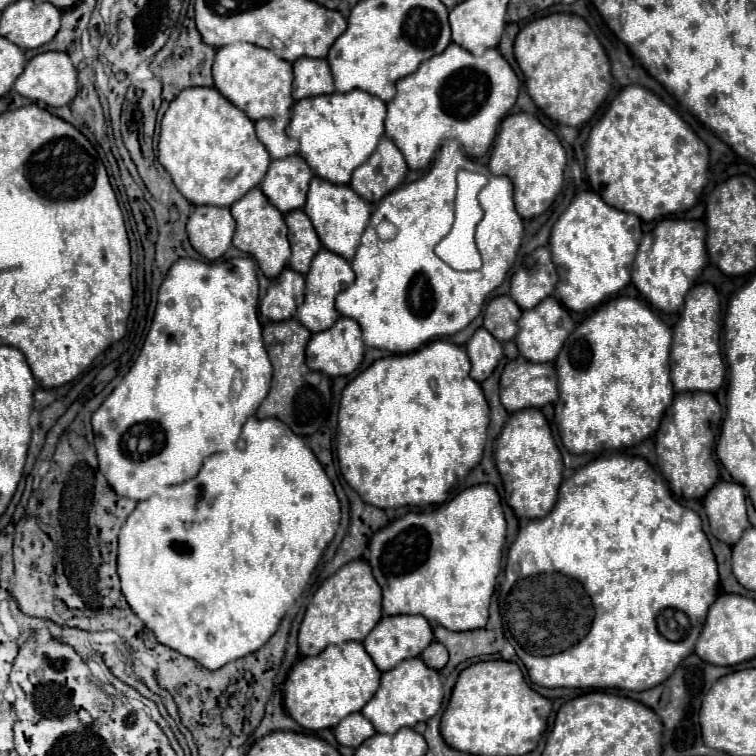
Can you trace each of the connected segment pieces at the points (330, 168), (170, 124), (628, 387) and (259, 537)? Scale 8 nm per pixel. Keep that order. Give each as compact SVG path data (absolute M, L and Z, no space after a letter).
M352 90L348 94L334 92L296 102L286 134L300 142L300 154L316 176L326 178L328 182L348 184L350 174L376 150L378 140L384 134L384 118L386 102L380 98L364 90Z
M186 88L170 102L162 118L158 162L194 206L232 206L248 190L260 186L270 156L254 132L254 122L216 88Z
M628 296L608 300L592 316L578 324L578 328L564 342L564 348L556 358L558 390L562 404L558 432L568 452L616 452L620 448L630 448L642 442L658 430L662 414L674 398L668 366L671 343L671 328L660 320L650 306Z
M248 418L246 424L230 428L230 432L224 436L220 452L210 454L204 460L204 466L200 474L194 480L188 480L184 484L168 486L154 494L152 498L138 502L134 512L126 518L120 536L118 536L118 576L122 584L122 596L126 598L132 612L142 620L142 624L156 636L156 640L176 652L180 652L186 658L196 660L208 670L218 670L224 664L244 658L258 648L262 648L278 630L278 624L286 610L295 604L298 596L310 580L310 574L314 572L318 560L322 558L326 546L336 534L336 528L340 524L340 502L336 498L334 486L330 478L326 476L324 468L316 460L314 452L304 444L300 436L296 436L282 420L278 418Z

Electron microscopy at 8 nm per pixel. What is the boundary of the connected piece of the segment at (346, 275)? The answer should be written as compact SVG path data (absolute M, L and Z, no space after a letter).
M320 250L310 266L310 272L306 276L306 298L304 302L298 306L298 320L302 322L302 326L306 326L312 334L328 330L340 316L334 308L334 300L336 294L342 292L354 282L354 271L351 267L351 261L344 260L342 256L330 252L330 250Z

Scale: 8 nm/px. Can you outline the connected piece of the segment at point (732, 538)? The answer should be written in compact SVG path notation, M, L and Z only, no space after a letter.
M720 482L704 498L710 532L726 544L736 544L750 522L746 518L746 496L740 484Z

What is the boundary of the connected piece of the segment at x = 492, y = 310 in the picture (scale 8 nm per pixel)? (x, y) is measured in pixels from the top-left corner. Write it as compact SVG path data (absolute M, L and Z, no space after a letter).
M498 296L490 300L484 310L484 328L500 342L508 342L518 332L516 322L520 316L522 310L510 296Z

